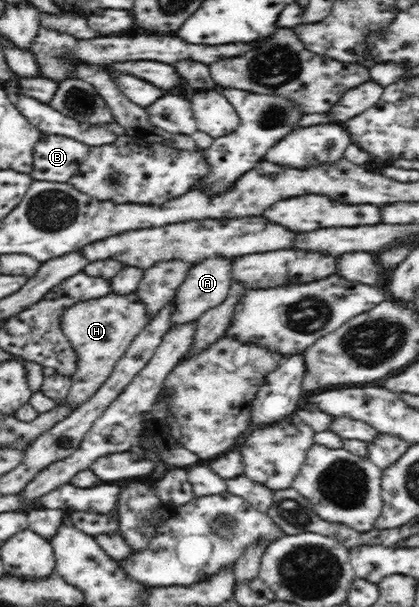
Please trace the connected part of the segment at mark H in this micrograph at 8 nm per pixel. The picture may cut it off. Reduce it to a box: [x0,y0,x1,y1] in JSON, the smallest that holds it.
[59,290,151,412]

